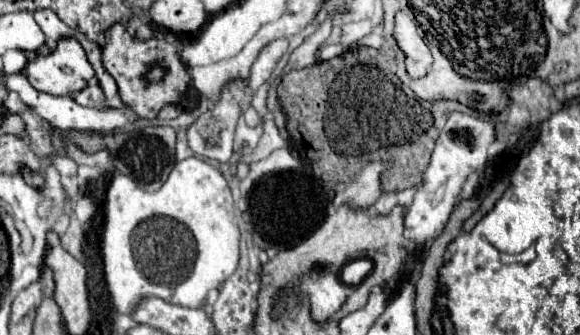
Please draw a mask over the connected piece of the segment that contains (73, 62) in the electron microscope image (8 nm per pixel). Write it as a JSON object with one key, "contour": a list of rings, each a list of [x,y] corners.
{"contour":[[[63,37],[57,41],[57,47],[47,55],[39,53],[35,59],[29,59],[23,73],[29,79],[29,83],[37,87],[37,91],[45,91],[49,95],[71,95],[75,91],[81,91],[95,75],[93,67],[87,61],[85,49],[73,37]]]}

